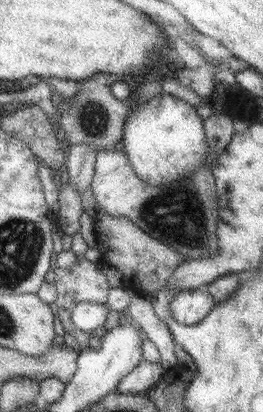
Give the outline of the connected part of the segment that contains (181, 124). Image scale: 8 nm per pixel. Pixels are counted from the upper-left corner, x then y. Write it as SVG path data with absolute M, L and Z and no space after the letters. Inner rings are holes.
M162 93L132 108L123 125L119 148L126 154L138 179L148 185L172 185L190 177L201 161L207 159L209 145L196 109Z

